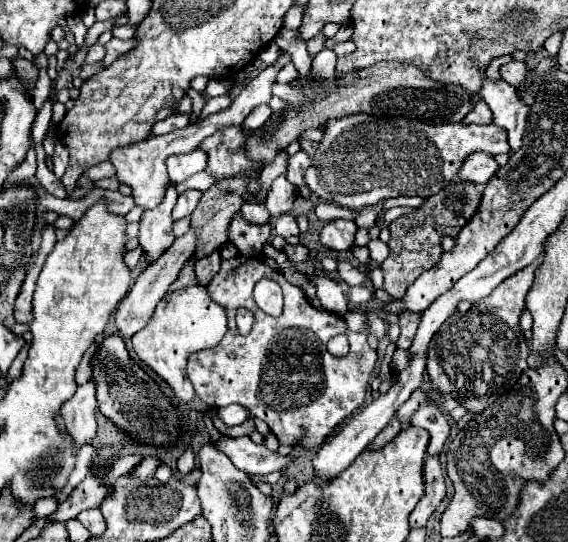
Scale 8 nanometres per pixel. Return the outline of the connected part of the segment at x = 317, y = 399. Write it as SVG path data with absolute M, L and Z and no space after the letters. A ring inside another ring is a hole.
M234 256L230 260L222 260L220 272L210 280L206 286L208 294L214 302L226 308L228 314L228 332L220 340L218 346L200 350L190 356L188 360L188 378L192 380L192 386L196 390L196 396L208 406L208 408L222 408L228 404L242 404L252 416L264 420L270 426L270 432L278 438L282 446L298 444L302 450L316 452L322 442L330 436L330 432L348 418L354 410L358 410L364 404L366 388L376 364L376 350L372 350L366 342L364 334L350 334L350 352L344 358L336 358L326 350L326 344L332 336L342 334L342 318L338 314L332 314L328 310L316 310L310 300L306 298L304 290L290 284L282 274L272 270L264 260L254 256ZM270 278L276 280L284 290L284 312L278 318L268 316L262 312L254 298L254 286L258 280ZM244 306L254 312L254 326L248 336L240 336L236 330L236 310Z

